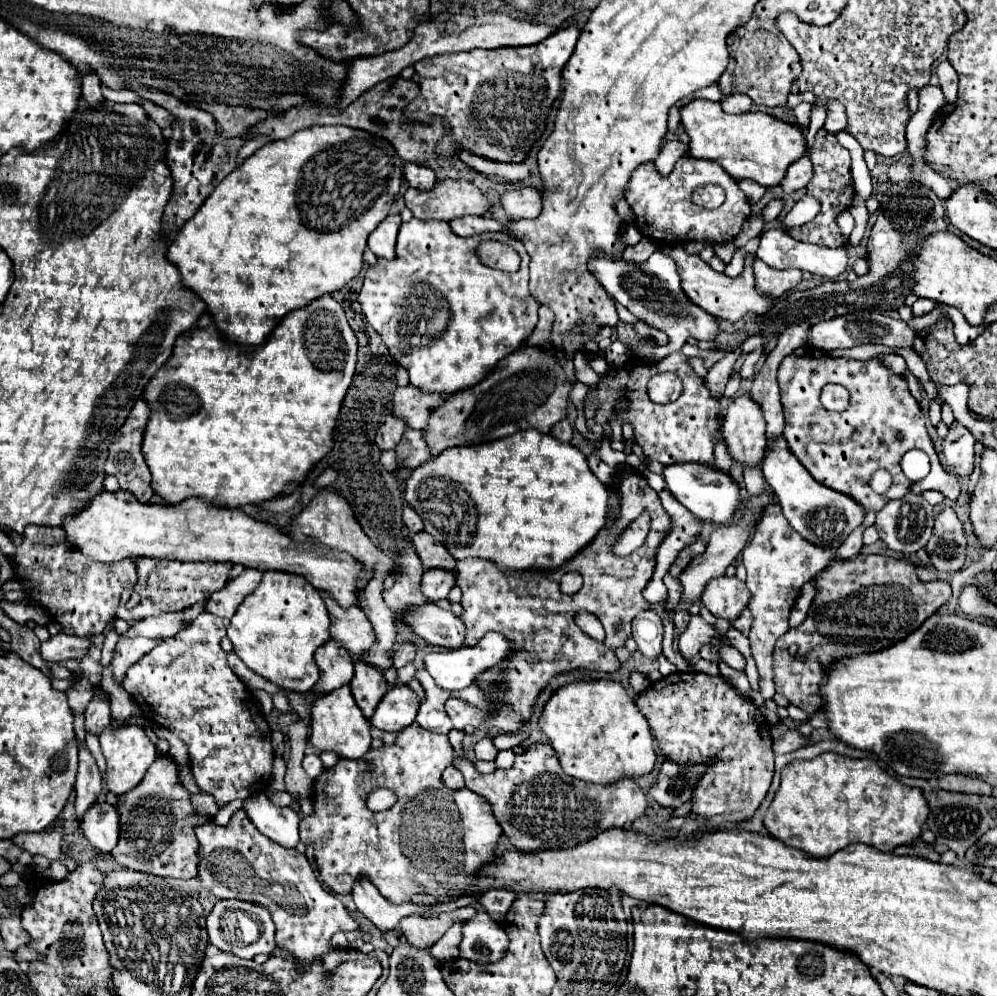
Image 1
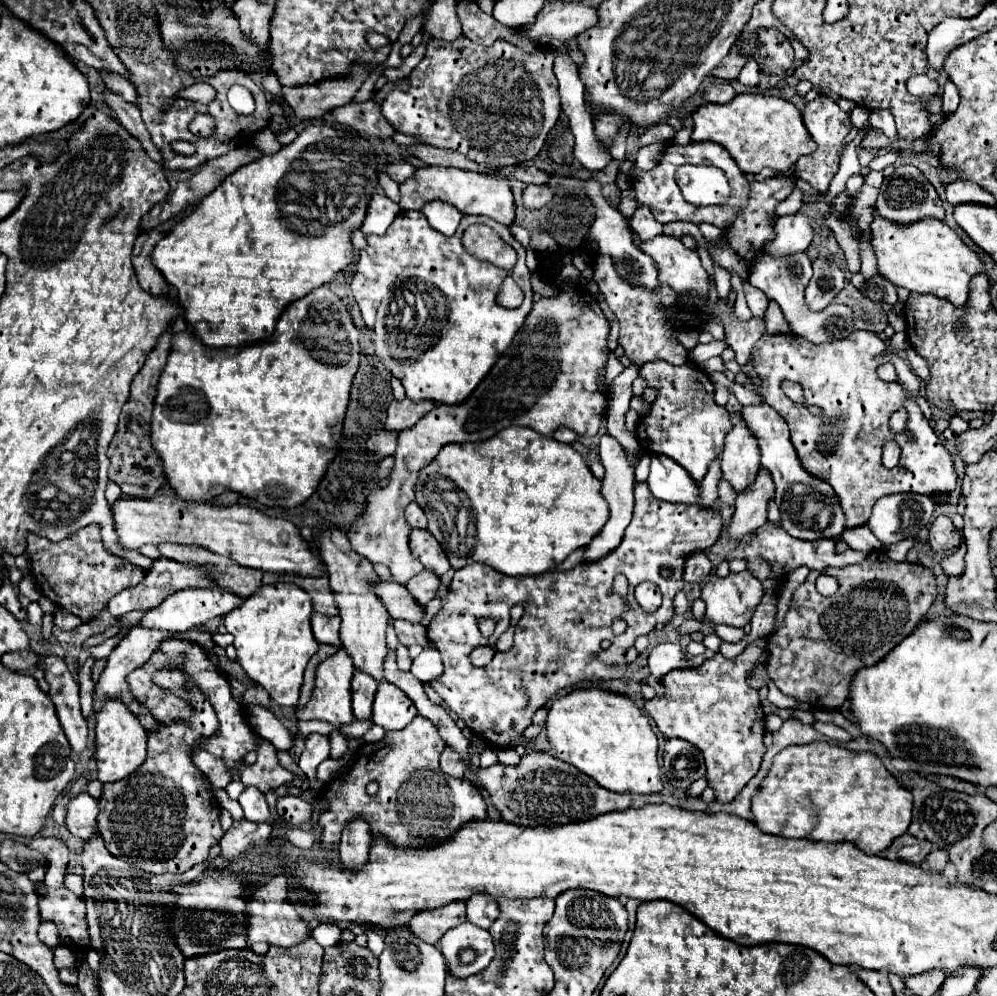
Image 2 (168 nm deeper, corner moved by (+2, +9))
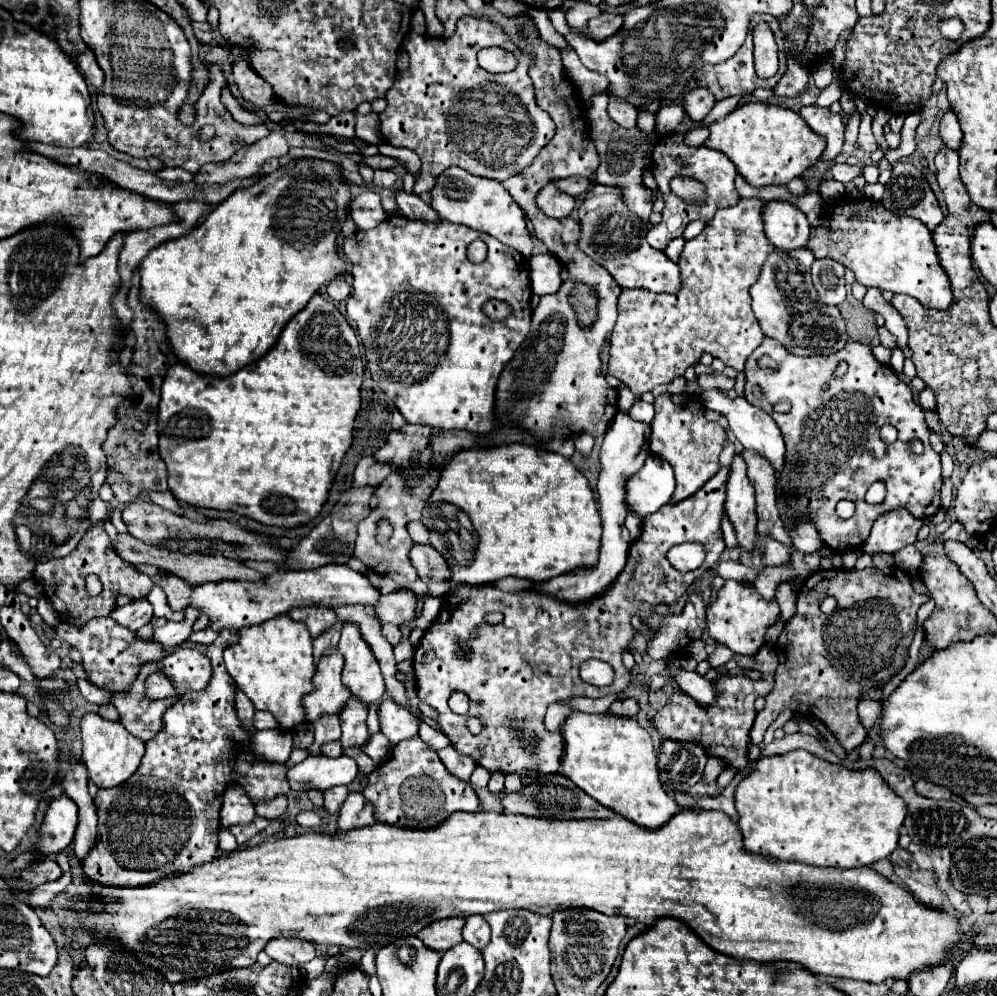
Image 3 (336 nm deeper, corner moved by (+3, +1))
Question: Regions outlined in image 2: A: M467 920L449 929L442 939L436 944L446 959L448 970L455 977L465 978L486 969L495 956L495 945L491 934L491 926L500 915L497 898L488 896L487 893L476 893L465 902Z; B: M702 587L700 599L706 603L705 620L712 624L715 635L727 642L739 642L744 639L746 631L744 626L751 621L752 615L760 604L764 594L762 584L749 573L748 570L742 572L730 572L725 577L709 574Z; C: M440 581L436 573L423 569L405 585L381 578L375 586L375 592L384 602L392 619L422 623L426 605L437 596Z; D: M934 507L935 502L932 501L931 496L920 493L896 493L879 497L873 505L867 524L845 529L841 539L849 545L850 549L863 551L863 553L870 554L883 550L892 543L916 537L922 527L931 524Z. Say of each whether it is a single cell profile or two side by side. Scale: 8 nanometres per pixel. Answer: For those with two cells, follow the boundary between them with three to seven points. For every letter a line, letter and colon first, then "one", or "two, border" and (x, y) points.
A: two, border (466, 920), (470, 920), (490, 930)
B: two, border (712, 625), (714, 623), (725, 623), (743, 628)
C: two, border (405, 585), (407, 590), (425, 605)
D: two, border (867, 524), (870, 531), (883, 547)

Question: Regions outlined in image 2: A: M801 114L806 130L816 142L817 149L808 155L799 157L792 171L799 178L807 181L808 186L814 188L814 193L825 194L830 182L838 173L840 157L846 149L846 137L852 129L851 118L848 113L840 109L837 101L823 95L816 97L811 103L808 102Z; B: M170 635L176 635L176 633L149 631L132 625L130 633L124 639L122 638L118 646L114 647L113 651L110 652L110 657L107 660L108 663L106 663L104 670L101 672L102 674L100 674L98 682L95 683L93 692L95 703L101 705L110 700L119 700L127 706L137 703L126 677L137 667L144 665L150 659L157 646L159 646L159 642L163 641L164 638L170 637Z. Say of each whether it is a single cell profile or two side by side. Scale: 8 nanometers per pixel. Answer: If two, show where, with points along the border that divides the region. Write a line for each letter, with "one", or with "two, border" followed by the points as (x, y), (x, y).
A: one
B: one

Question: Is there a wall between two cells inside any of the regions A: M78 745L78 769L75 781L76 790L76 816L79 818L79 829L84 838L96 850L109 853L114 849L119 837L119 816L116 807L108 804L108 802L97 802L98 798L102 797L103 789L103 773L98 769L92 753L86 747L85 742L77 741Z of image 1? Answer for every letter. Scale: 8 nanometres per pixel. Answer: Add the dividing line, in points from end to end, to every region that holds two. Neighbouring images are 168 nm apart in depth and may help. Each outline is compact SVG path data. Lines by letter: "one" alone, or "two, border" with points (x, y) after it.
A: two, border (96, 801), (81, 816), (81, 819)

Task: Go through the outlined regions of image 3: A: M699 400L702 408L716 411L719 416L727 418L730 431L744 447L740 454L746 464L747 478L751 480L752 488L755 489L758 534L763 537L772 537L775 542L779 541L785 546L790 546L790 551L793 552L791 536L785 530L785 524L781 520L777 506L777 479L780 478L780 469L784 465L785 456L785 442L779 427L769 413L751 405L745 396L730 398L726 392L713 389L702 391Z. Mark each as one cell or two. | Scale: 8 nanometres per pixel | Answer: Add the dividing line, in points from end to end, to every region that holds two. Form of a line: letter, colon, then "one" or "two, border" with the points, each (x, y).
A: two, border (744, 449), (747, 448), (760, 452), (770, 462), (777, 478)

